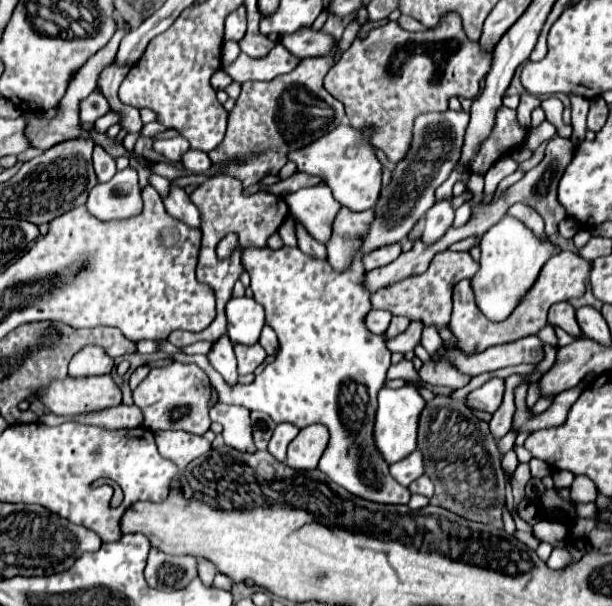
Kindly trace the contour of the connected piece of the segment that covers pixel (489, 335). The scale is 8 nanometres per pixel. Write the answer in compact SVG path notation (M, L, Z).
M563 251L555 257L551 257L543 265L531 293L527 293L527 297L523 301L519 301L519 305L513 309L511 317L507 317L507 321L501 321L501 323L487 321L487 317L483 317L483 313L479 313L479 307L475 305L475 293L471 293L471 281L469 279L459 281L453 291L453 315L451 315L451 325L449 325L449 329L453 331L453 335L457 339L457 347L467 353L479 353L491 345L511 343L511 341L535 335L541 327L545 327L547 311L553 303L569 301L573 297L585 295L589 275L591 275L591 261L579 257L577 253Z

